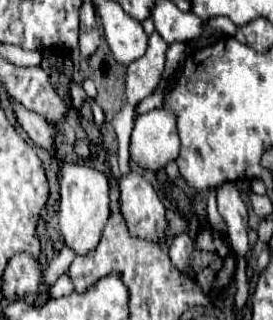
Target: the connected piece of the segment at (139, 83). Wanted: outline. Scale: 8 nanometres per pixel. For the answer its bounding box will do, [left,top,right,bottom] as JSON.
[127,34,167,106]

